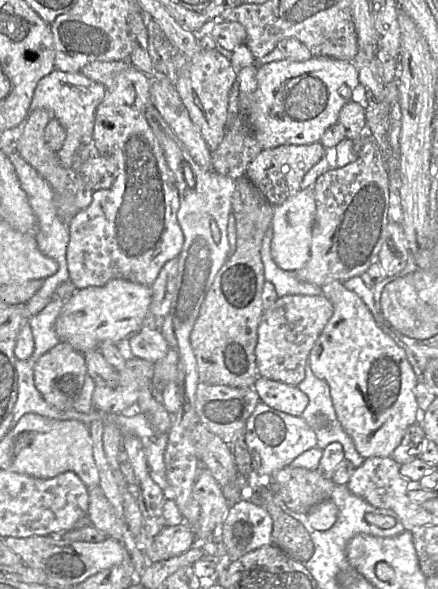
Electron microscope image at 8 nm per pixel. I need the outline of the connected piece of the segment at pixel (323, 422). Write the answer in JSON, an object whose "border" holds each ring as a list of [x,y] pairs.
{"border":[[[307,364],[305,378],[297,387],[309,399],[301,418],[315,432],[316,448],[324,449],[332,442],[339,443],[343,447],[345,459],[356,467],[360,466],[365,459],[357,452],[352,439],[337,420],[328,384],[317,378]]]}

